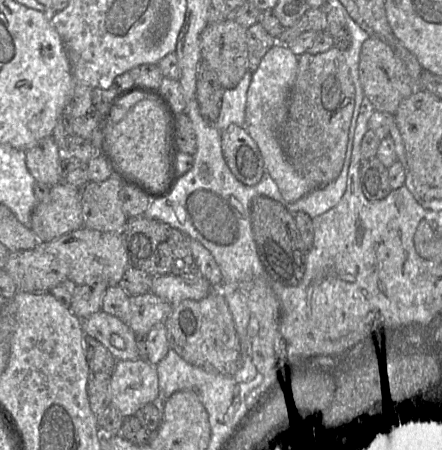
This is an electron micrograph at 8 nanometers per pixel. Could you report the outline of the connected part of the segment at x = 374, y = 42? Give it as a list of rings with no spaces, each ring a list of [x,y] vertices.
[[[369,37],[362,45],[359,76],[364,95],[374,109],[391,115],[394,115],[399,104],[417,89],[416,82],[399,57],[385,42],[374,37]]]

